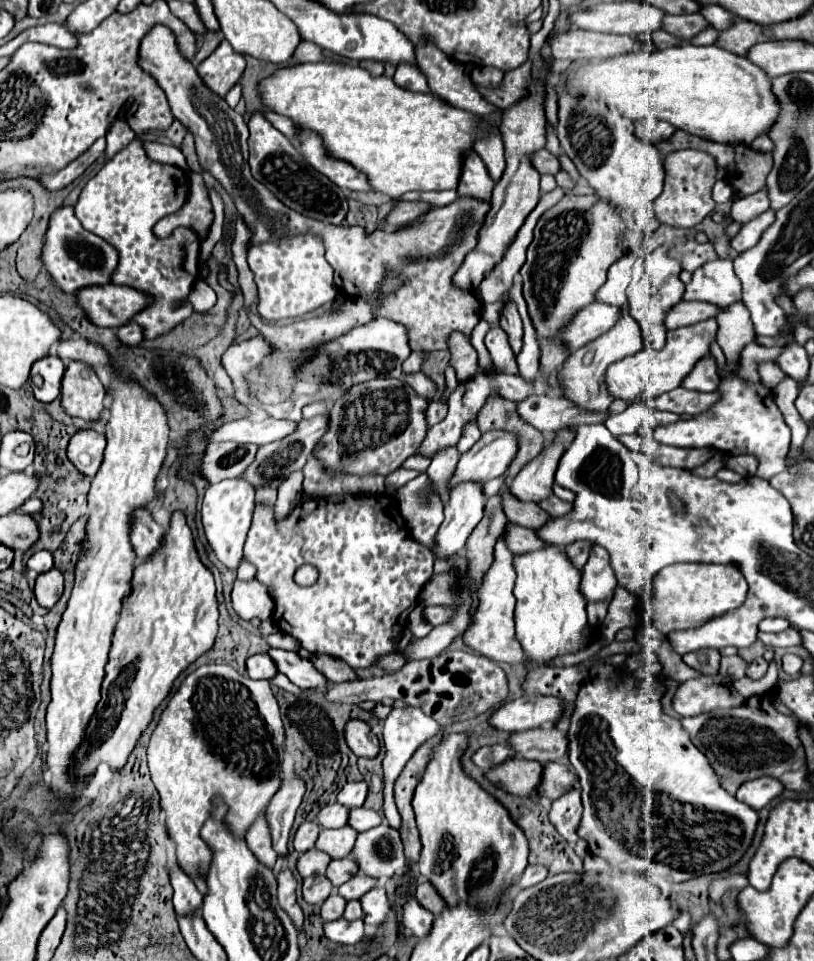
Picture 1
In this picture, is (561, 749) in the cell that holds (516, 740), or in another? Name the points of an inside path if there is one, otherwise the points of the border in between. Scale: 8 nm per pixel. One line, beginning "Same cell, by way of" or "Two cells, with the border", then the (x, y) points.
Same cell, by way of (551, 741)

